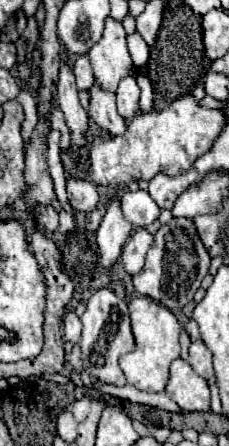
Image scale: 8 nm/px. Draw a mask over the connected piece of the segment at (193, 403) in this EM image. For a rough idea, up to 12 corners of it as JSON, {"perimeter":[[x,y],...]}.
{"perimeter":[[177,358],[165,394],[183,412],[209,410],[209,384]]}

